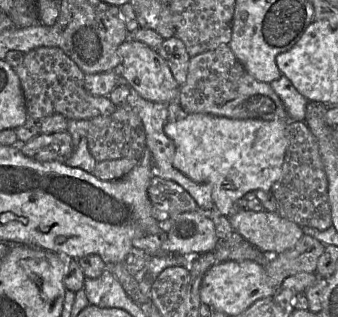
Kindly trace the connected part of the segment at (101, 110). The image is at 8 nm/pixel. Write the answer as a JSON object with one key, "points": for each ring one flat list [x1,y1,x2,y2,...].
{"points":[[39,47,24,55,16,68,24,95,27,115,34,120,61,114,68,120,91,120,112,114,117,106,108,96,95,96,84,87,85,73,60,48]]}

